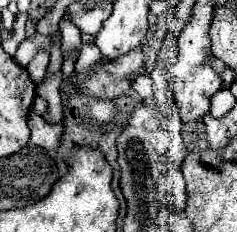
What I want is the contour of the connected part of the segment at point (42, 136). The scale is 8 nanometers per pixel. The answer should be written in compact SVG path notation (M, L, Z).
M30 115L28 127L32 131L32 143L42 147L42 149L58 149L60 139L64 133L64 121L60 123L48 123L40 115Z

